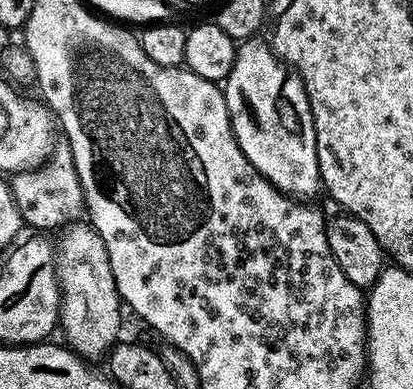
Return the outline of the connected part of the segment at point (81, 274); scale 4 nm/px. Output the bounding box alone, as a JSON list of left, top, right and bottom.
[56,221,121,361]

